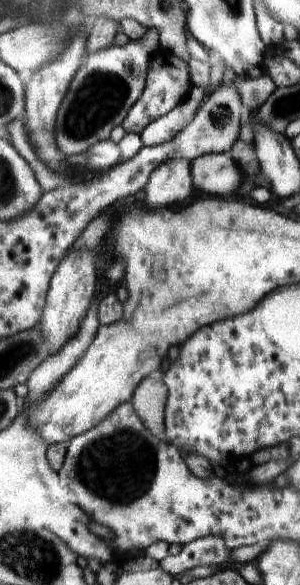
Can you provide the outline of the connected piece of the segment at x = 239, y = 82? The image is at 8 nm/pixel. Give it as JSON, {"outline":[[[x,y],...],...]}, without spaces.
{"outline":[[[265,72],[255,79],[242,78],[237,75],[234,85],[241,97],[241,104],[245,110],[255,110],[263,104],[276,88],[275,83]]]}

